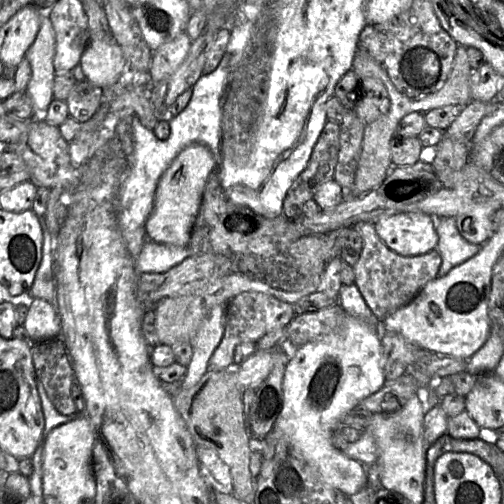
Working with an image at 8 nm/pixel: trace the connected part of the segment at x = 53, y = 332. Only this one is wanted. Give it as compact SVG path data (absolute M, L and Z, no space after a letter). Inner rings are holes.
M34 299L24 324L32 343L62 338L62 321L53 306L44 299Z

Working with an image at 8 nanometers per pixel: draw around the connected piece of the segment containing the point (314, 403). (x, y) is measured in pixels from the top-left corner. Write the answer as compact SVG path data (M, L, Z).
M348 314L336 329L322 339L299 346L288 361L283 379L283 405L266 438L267 444L262 442L263 455L273 458L277 441L288 437L289 454L315 468L326 484L344 495L357 493L367 485L367 468L336 448L332 436L339 426L347 426L341 424L341 418L357 408L362 400L379 391L385 380L380 336L370 325Z

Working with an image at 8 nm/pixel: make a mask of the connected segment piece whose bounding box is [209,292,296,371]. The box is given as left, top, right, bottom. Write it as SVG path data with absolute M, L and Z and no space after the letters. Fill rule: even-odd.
M244 292L234 297L227 305L225 331L209 362L210 371L224 371L234 366L237 346L246 342L258 342L268 333L286 327L295 316L293 304L281 301L261 292Z

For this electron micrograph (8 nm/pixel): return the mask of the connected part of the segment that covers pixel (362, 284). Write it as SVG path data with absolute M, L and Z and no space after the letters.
M372 222L352 226L363 240L357 263L352 266L355 285L368 307L381 322L390 314L409 304L432 279L437 277L442 259L437 249L419 256L402 256L389 249L378 237Z

